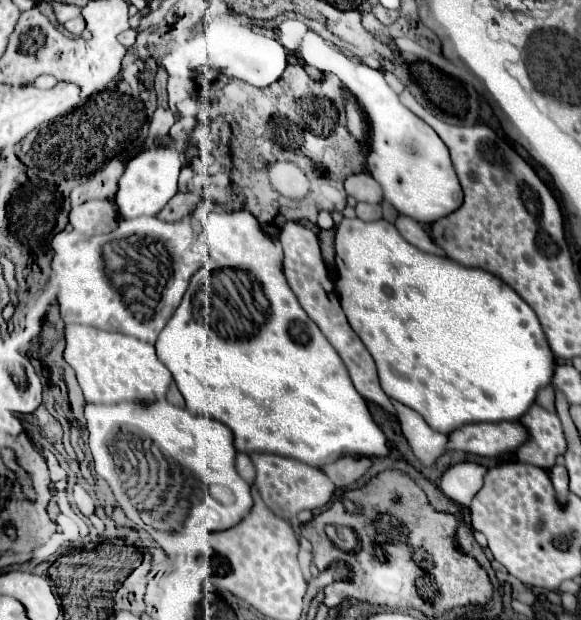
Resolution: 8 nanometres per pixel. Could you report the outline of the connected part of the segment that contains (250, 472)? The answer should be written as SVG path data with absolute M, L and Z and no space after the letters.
M237 453L235 469L237 469L237 473L239 473L249 485L253 483L253 479L255 479L255 467L253 467L253 463L251 463L251 459L249 459L247 453Z

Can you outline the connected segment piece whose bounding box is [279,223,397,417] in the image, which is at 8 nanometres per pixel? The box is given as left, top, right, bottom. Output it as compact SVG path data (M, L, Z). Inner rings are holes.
M285 223L285 227L279 233L279 241L281 241L283 251L285 251L283 271L285 271L289 287L297 295L297 301L301 303L301 307L305 309L305 313L317 323L317 327L321 329L321 333L327 337L327 341L335 347L335 351L343 359L343 363L345 363L345 367L349 371L349 377L351 377L355 389L361 393L361 397L365 397L367 401L379 405L389 415L397 417L397 411L395 411L391 399L385 395L385 391L379 385L379 377L377 377L377 369L375 369L373 357L369 355L369 351L365 349L365 345L357 337L357 333L351 329L351 325L347 323L345 313L343 311L335 311L335 309L339 309L339 303L331 299L331 297L335 297L335 285L329 279L327 267L323 263L317 235L309 227L305 227L305 225Z

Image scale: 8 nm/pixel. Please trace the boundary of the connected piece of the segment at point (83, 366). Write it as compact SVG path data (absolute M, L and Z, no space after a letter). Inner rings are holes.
M65 325L65 361L73 367L87 403L163 399L171 383L169 369L157 359L155 347L123 333L109 333L87 325Z

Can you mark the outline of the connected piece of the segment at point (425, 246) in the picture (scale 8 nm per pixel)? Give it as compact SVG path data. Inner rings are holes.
M399 215L397 221L395 221L395 227L399 229L399 233L411 243L415 245L417 249L425 251L425 253L435 253L435 255L441 255L445 257L445 251L433 243L433 239L429 237L429 233L421 227L421 223L417 223L415 219L409 219L405 215Z

